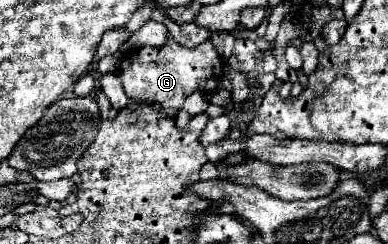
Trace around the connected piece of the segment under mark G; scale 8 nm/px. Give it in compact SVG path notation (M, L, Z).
M204 41L192 49L178 43L164 43L160 47L142 47L124 57L118 67L118 77L130 99L146 99L164 109L180 109L184 99L194 91L210 93L224 77L224 63L212 41Z

